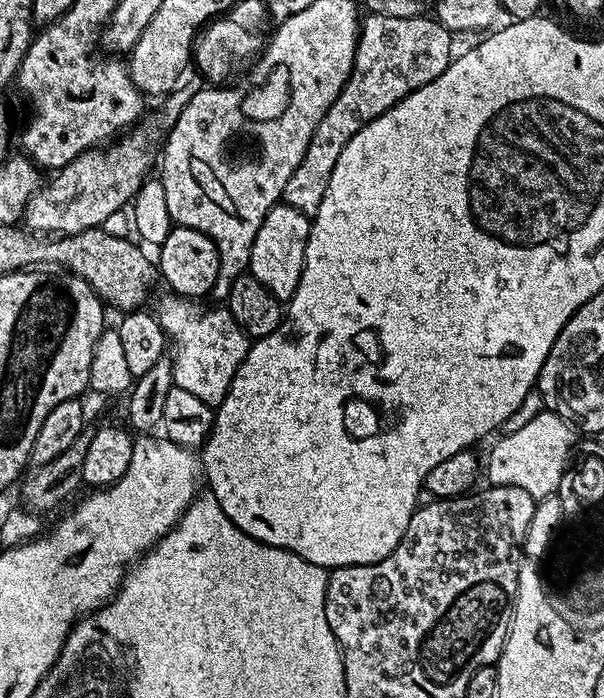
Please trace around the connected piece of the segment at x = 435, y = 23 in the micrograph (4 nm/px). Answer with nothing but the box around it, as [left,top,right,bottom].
[282,14,454,218]

